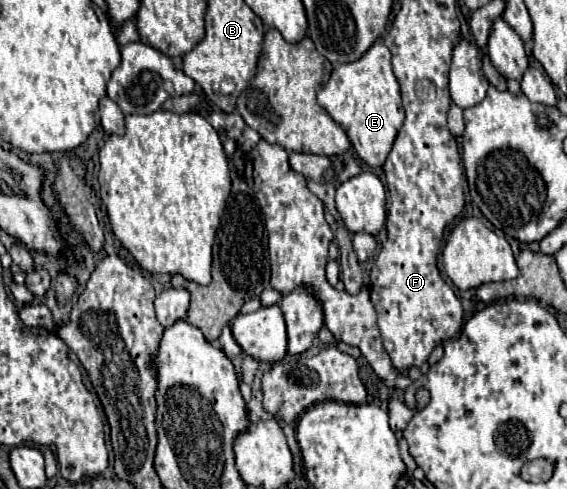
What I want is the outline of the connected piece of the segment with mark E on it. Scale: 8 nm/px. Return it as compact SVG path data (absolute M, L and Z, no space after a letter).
M375 41L361 59L335 67L329 81L319 89L317 101L345 129L357 155L369 167L381 167L385 163L405 117L399 83L391 69L391 51L385 43Z

